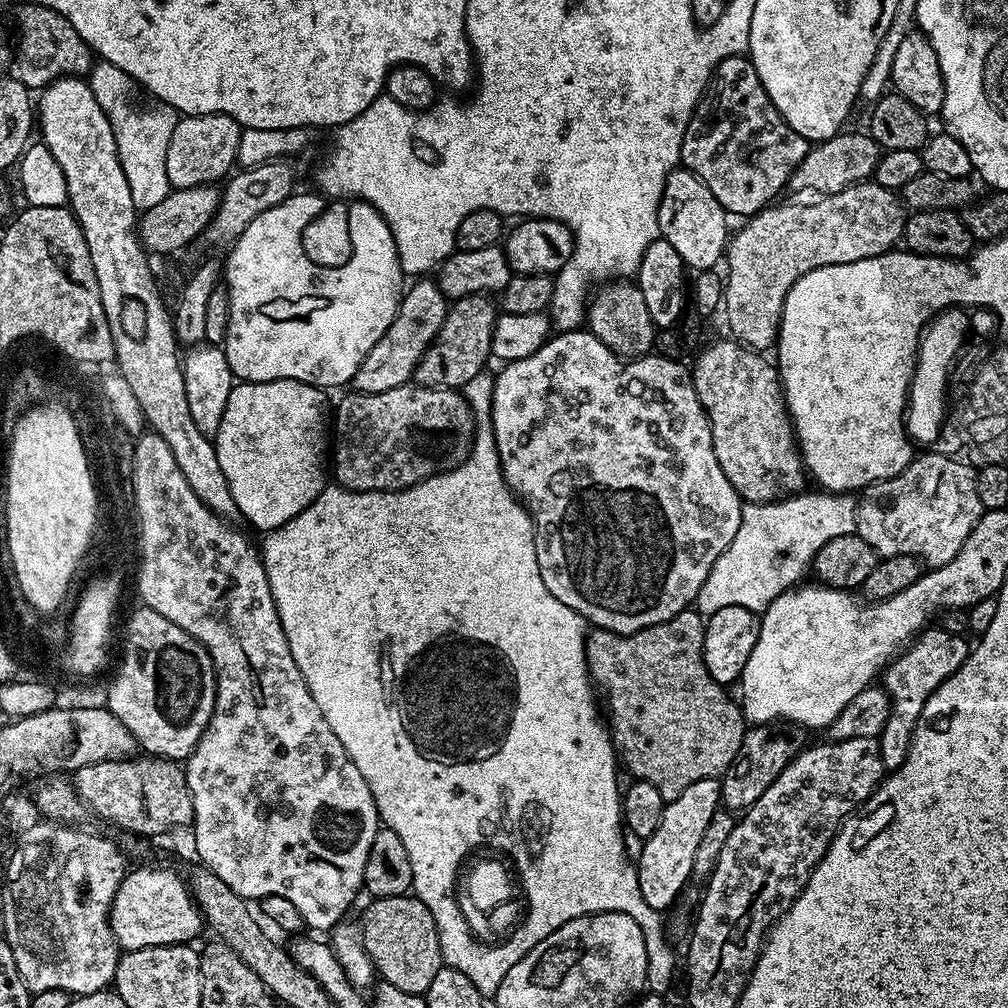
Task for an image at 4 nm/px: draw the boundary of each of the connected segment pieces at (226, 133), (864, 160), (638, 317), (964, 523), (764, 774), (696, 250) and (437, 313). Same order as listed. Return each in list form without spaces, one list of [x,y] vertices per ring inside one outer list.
[[[221,112],[181,115],[174,126],[174,134],[170,134],[170,146],[166,146],[166,178],[169,185],[173,189],[193,188],[223,181],[237,163],[241,131],[242,125],[236,119]]]
[[[841,130],[829,140],[821,140],[809,147],[806,158],[794,170],[790,184],[796,188],[813,188],[820,196],[833,196],[851,184],[865,183],[875,177],[876,167],[882,155],[880,143],[867,131],[848,132]]]
[[[617,278],[611,282],[601,283],[591,293],[590,303],[586,308],[586,328],[615,356],[625,361],[649,355],[653,351],[652,343],[658,335],[657,326],[650,318],[650,310],[646,310],[646,298],[642,298],[642,290],[628,278]]]
[[[928,450],[925,456],[917,455],[894,478],[879,480],[859,493],[856,506],[856,531],[870,546],[874,546],[877,557],[910,554],[923,562],[929,569],[941,568],[948,564],[958,550],[962,550],[962,542],[970,538],[970,530],[978,526],[986,509],[978,498],[978,482],[976,468],[973,465],[955,457],[943,456],[935,450]]]
[[[776,722],[771,726],[758,724],[749,727],[742,738],[742,746],[738,746],[738,754],[734,758],[734,762],[730,762],[730,766],[720,780],[720,798],[723,807],[740,814],[754,802],[758,802],[758,798],[762,798],[762,794],[766,794],[766,790],[774,782],[774,778],[778,778],[778,774],[782,774],[782,770],[786,770],[788,763],[799,752],[804,751],[806,747],[804,736],[806,736],[805,729],[801,728],[799,724],[787,722]]]
[[[680,166],[668,175],[664,193],[658,206],[660,236],[666,242],[670,242],[670,246],[674,246],[674,250],[678,250],[678,254],[684,259],[685,265],[689,269],[712,270],[717,267],[716,263],[719,260],[721,263],[725,259],[726,249],[730,239],[728,220],[730,221],[729,213],[725,212],[724,207],[718,202],[718,198],[714,198],[714,194],[710,194],[708,187],[694,173]]]
[[[420,278],[409,283],[406,291],[400,297],[400,304],[396,307],[394,322],[374,342],[370,354],[362,358],[362,366],[353,374],[351,387],[366,394],[382,394],[382,390],[394,390],[398,386],[409,383],[415,377],[416,367],[422,354],[432,344],[432,339],[440,333],[442,322],[446,318],[450,301],[442,294],[439,284],[432,278]]]

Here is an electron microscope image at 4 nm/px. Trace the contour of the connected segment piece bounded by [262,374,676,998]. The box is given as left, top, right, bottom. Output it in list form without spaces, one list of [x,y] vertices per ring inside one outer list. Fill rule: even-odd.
[[[481,374],[470,378],[462,390],[464,399],[472,407],[474,435],[468,457],[458,467],[451,468],[449,472],[439,472],[436,476],[397,492],[351,492],[339,486],[328,486],[318,494],[318,498],[314,498],[310,506],[306,506],[306,510],[290,518],[290,522],[281,528],[271,529],[265,535],[268,537],[262,547],[270,594],[274,598],[290,654],[294,654],[294,662],[314,702],[318,702],[318,710],[322,710],[326,722],[330,722],[330,730],[338,734],[338,742],[354,766],[358,766],[362,778],[366,778],[376,800],[376,809],[380,811],[383,827],[394,830],[394,834],[402,838],[402,846],[406,846],[412,871],[411,891],[434,917],[441,961],[447,967],[466,974],[466,978],[478,986],[481,996],[492,998],[498,986],[502,986],[502,978],[510,974],[510,966],[520,960],[521,955],[514,950],[509,953],[492,952],[488,948],[472,945],[468,932],[464,932],[460,912],[456,912],[456,904],[452,904],[450,889],[459,870],[460,852],[479,840],[492,840],[492,844],[508,848],[508,852],[512,852],[512,856],[524,864],[531,895],[525,932],[525,941],[529,947],[538,946],[538,942],[574,918],[592,916],[605,910],[625,912],[644,931],[648,955],[647,991],[654,996],[667,997],[672,988],[672,979],[676,976],[676,956],[664,941],[665,917],[646,906],[646,898],[642,898],[642,890],[638,886],[636,864],[628,861],[624,853],[626,829],[622,823],[622,784],[616,781],[618,753],[612,747],[612,737],[605,721],[596,717],[596,700],[592,697],[594,684],[590,679],[586,655],[586,621],[577,612],[570,610],[570,606],[558,602],[558,598],[546,590],[546,582],[542,582],[532,516],[516,499],[504,481],[504,472],[500,468],[496,439],[492,433],[493,383],[491,375]]]

